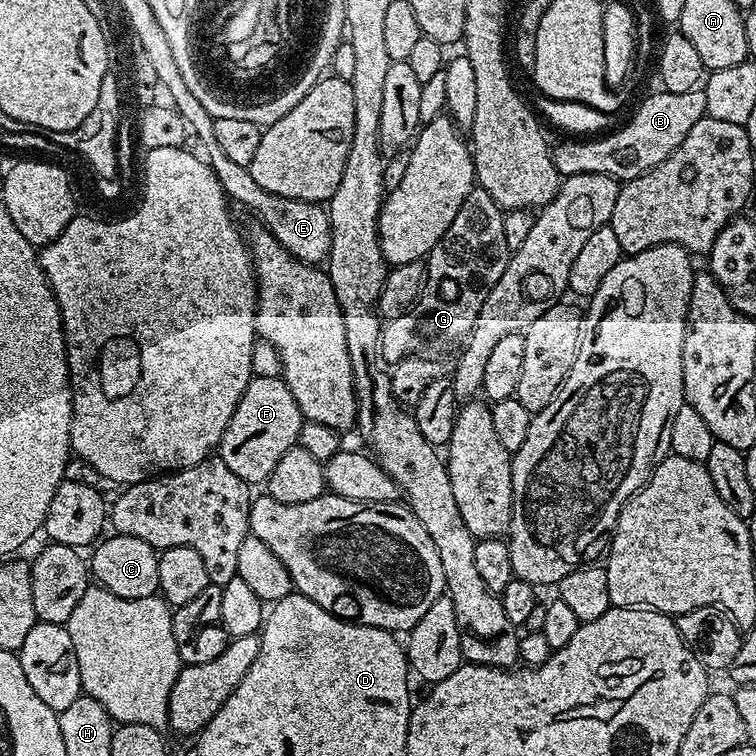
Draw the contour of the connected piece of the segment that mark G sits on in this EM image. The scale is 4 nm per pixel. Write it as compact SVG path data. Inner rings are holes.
M473 186L466 194L458 214L454 214L454 222L450 222L450 230L428 251L420 297L402 318L387 321L381 329L380 359L385 365L391 366L408 356L444 358L468 339L486 294L494 290L508 265L510 249L502 234L504 214L505 210L484 188Z

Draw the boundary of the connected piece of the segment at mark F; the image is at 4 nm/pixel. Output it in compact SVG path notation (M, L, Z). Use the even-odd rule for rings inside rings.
M253 376L246 386L238 406L234 410L234 418L230 418L230 426L226 426L226 434L222 434L222 442L218 449L218 458L238 474L249 486L263 485L268 476L278 466L278 461L286 450L297 447L300 438L300 428L304 425L303 414L298 410L298 402L294 402L294 394L290 394L290 386L280 377L258 378Z

